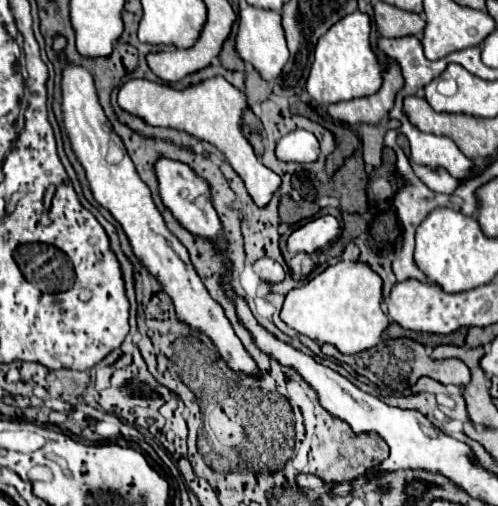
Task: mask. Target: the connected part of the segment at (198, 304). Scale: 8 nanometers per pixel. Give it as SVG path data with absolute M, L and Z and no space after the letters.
M66 65L62 75L62 113L64 113L64 127L68 131L72 149L76 157L80 159L82 167L86 169L86 177L90 183L90 189L96 197L96 201L106 207L114 219L122 225L126 231L130 245L134 253L140 257L142 265L158 277L162 283L166 295L172 297L176 315L180 321L188 323L190 327L200 329L204 335L208 335L214 345L218 347L224 361L230 365L230 369L238 373L250 373L256 375L256 363L242 347L240 339L236 337L230 321L224 315L224 309L208 295L206 287L202 285L200 277L196 275L186 247L170 233L166 227L160 211L156 209L152 201L152 193L146 187L146 183L136 173L136 167L126 153L126 147L122 145L120 137L114 133L112 125L108 123L104 111L100 109L96 89L92 75L84 67Z

